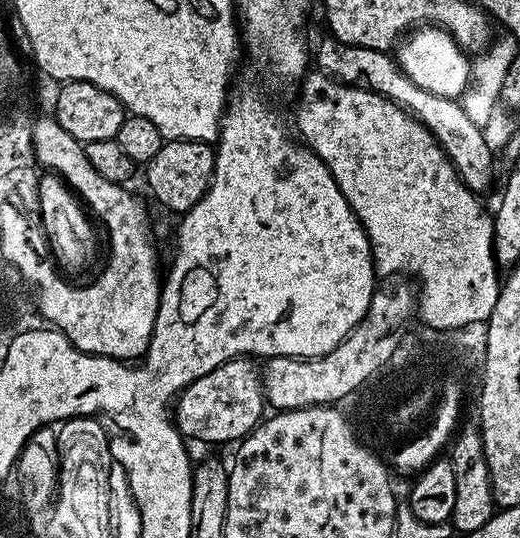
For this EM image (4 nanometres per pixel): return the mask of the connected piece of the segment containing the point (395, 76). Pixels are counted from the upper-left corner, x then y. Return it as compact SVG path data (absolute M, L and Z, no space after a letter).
M325 36L315 46L315 62L320 73L349 86L358 86L364 90L373 90L391 99L396 106L403 106L414 118L418 118L433 134L433 138L445 150L445 155L457 170L465 187L474 194L484 195L484 190L493 182L493 150L485 139L486 131L468 119L460 101L447 96L435 96L435 92L427 92L427 88L419 88L411 76L402 72L394 55L383 50L359 48L338 42L332 36Z

